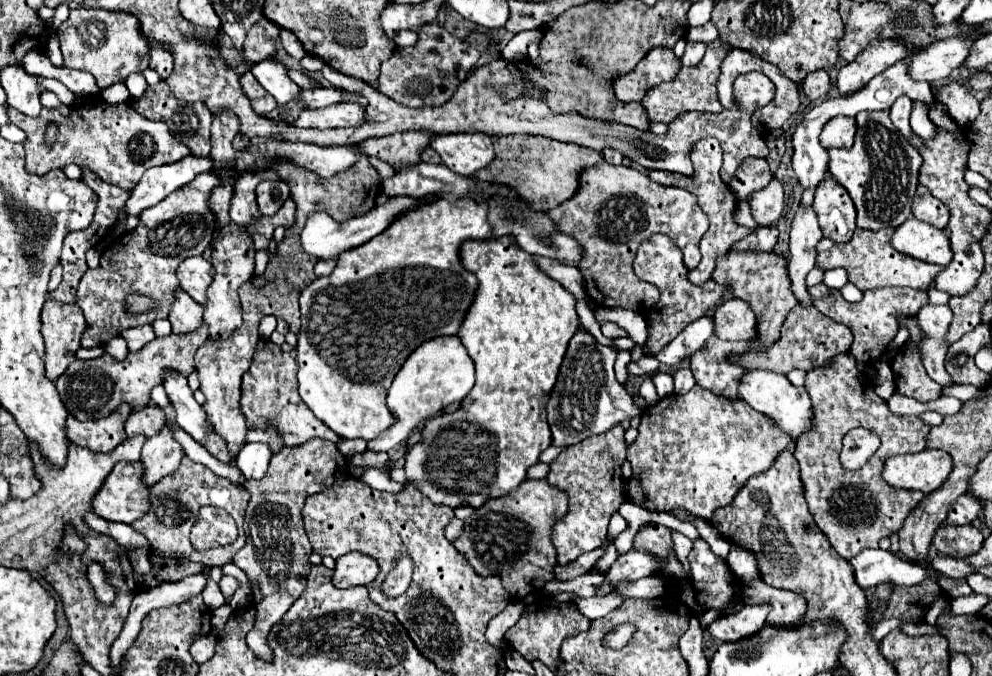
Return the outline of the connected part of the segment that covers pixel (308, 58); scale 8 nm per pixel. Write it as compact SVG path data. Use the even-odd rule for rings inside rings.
M306 54L302 60L300 60L302 68L306 72L318 72L324 68L324 60L320 60L320 56L314 56L314 54Z

